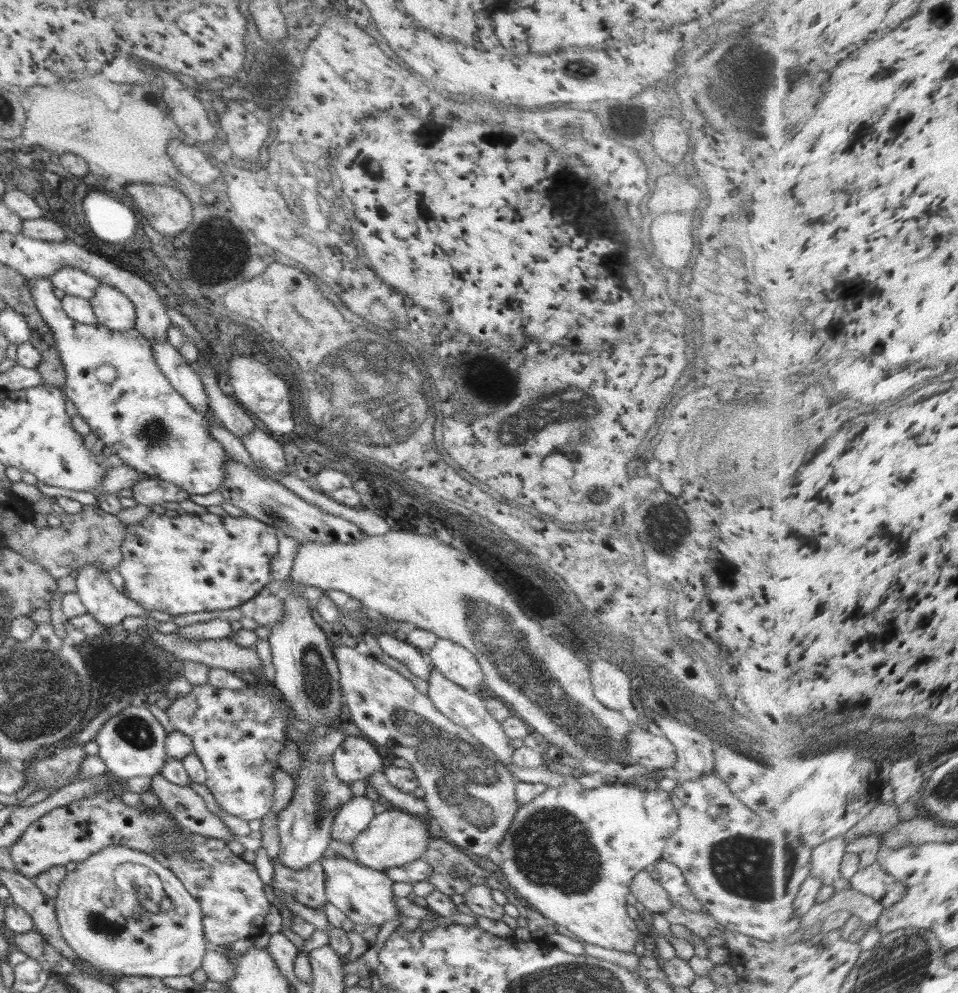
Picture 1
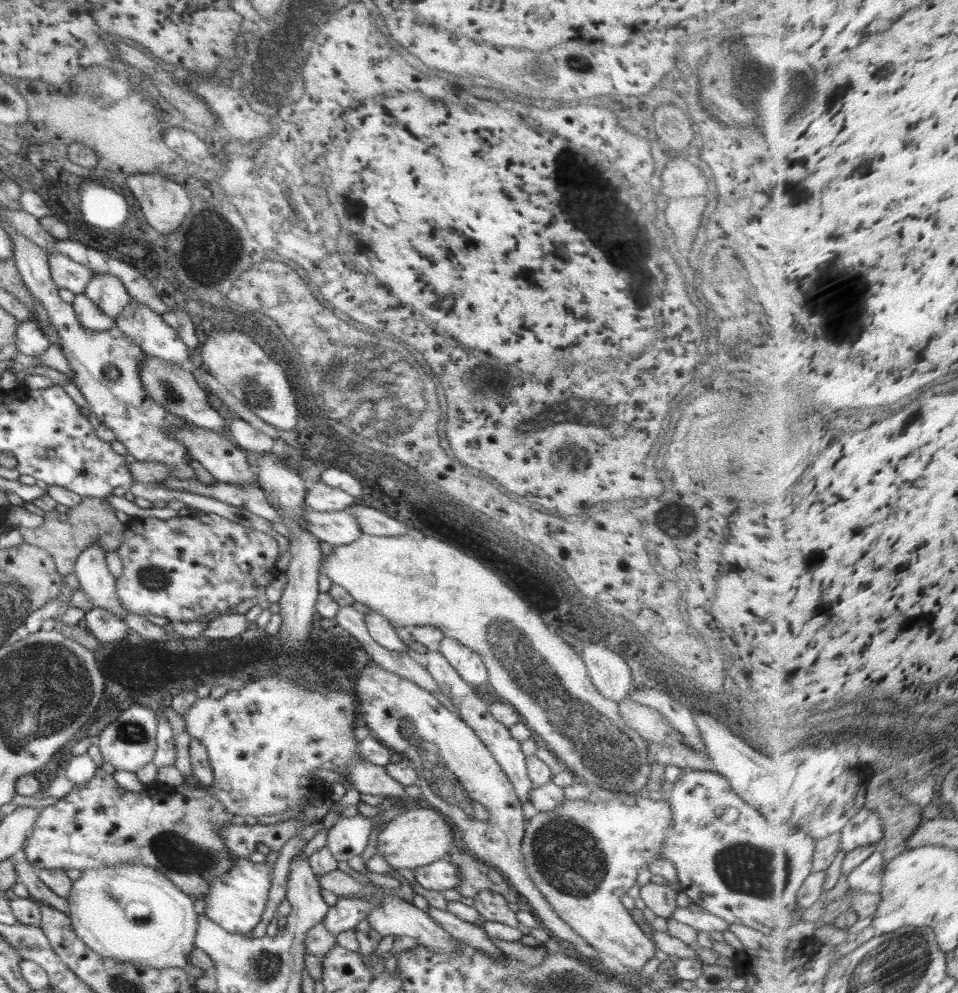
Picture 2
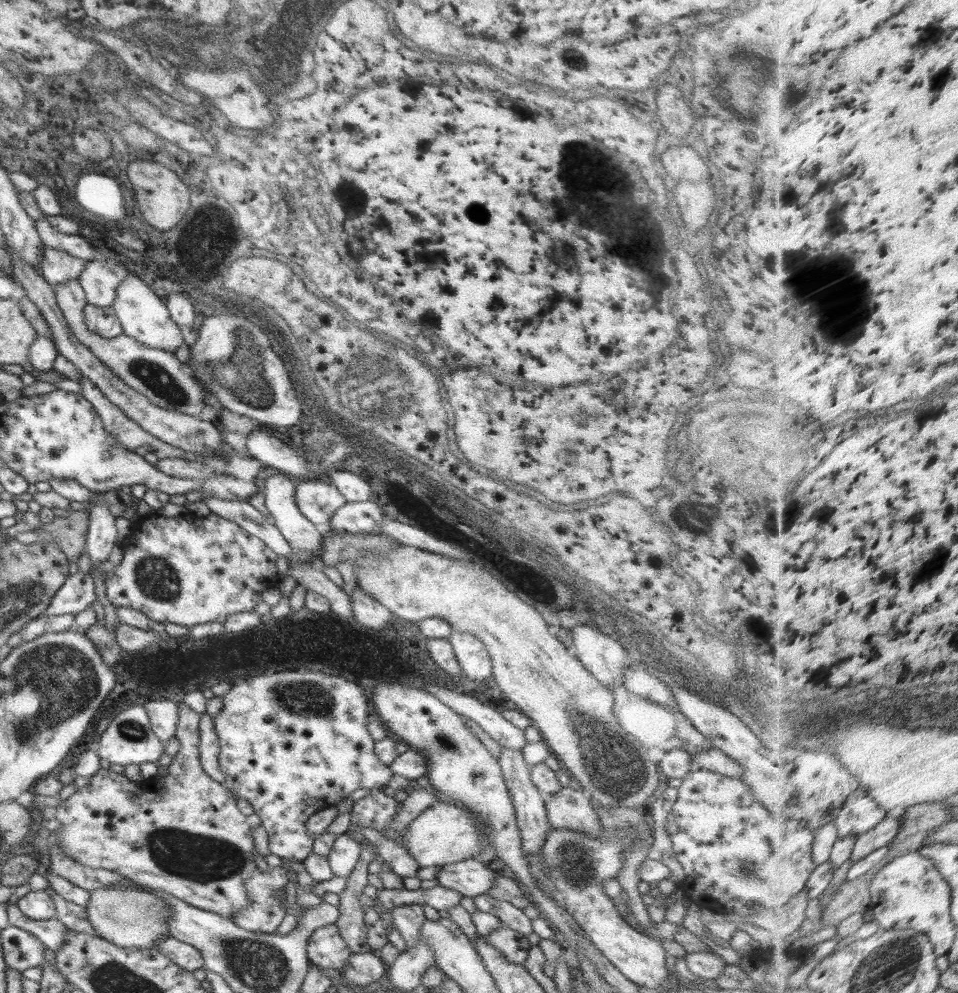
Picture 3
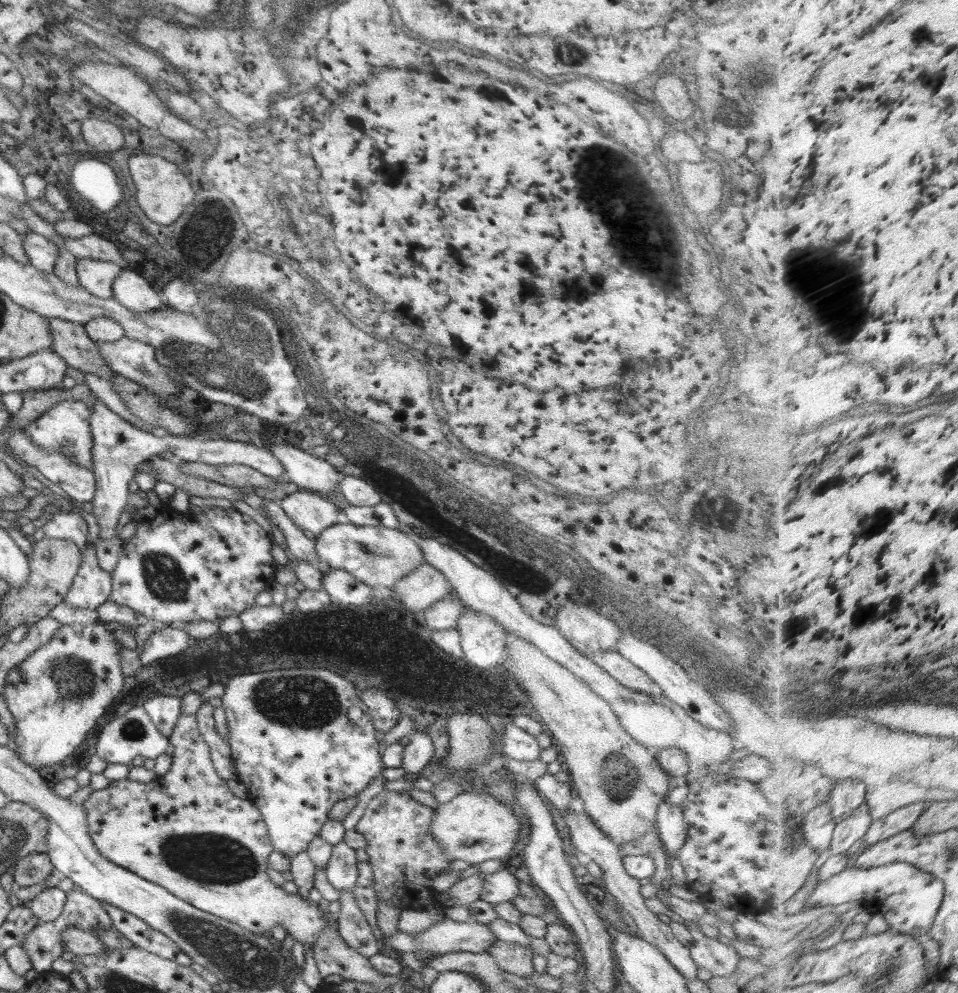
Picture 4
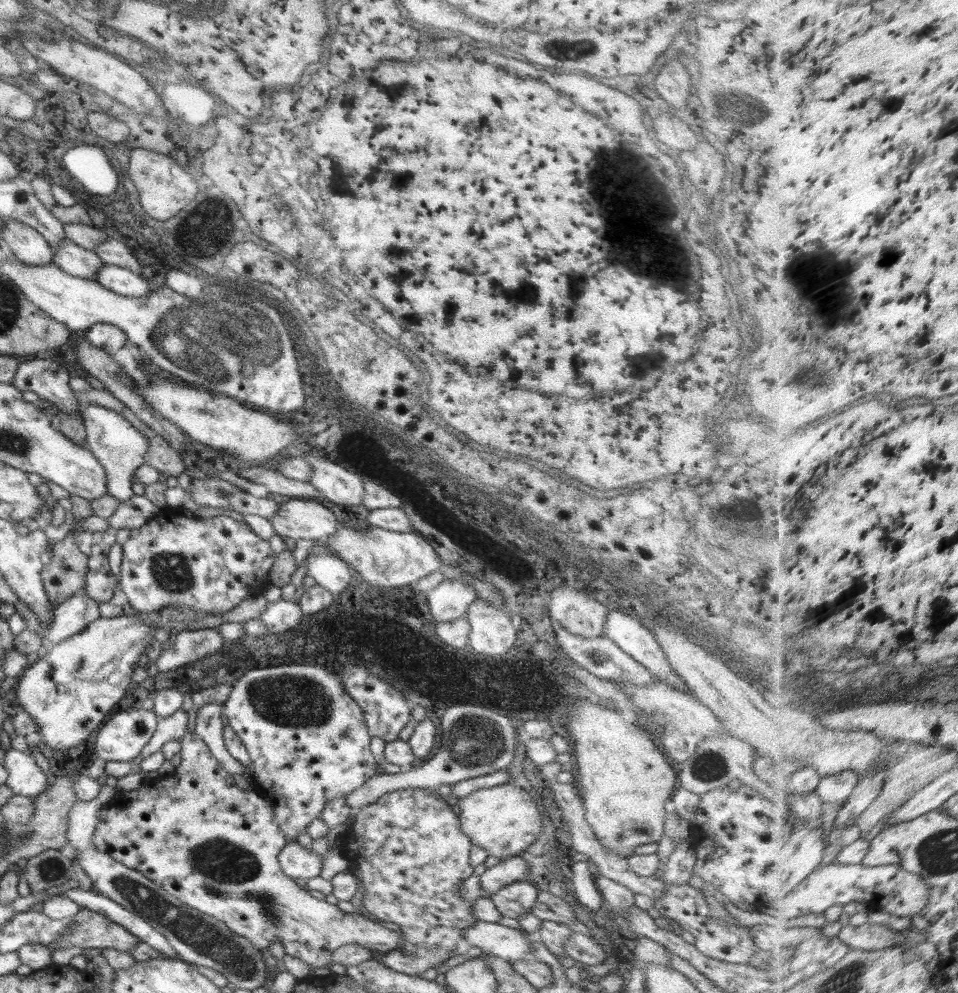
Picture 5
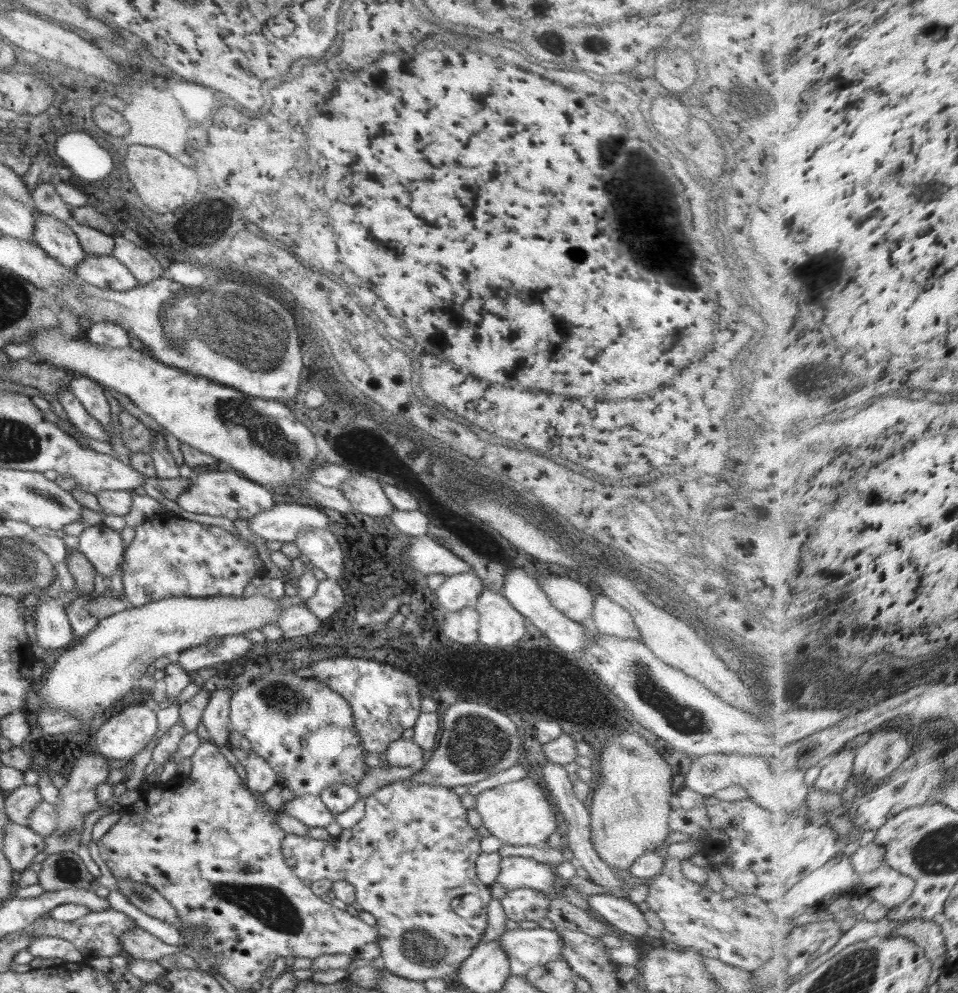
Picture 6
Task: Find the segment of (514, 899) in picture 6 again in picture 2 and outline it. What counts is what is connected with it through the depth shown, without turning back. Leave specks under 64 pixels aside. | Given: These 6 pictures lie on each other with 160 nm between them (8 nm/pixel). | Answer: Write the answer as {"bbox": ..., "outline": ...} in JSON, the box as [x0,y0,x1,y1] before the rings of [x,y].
{"bbox":[414,857,461,891],"outline":[[[446,857],[431,862],[426,866],[419,866],[415,869],[414,875],[418,884],[428,890],[441,891],[455,888],[461,881],[458,867]]]}

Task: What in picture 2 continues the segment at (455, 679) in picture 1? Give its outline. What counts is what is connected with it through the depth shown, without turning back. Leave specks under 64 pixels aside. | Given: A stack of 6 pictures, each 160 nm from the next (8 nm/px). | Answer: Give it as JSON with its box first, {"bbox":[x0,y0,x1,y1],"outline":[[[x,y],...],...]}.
{"bbox":[438,637,489,684],"outline":[[[442,637],[438,652],[456,672],[469,684],[488,684],[489,674],[480,656],[450,637]]]}

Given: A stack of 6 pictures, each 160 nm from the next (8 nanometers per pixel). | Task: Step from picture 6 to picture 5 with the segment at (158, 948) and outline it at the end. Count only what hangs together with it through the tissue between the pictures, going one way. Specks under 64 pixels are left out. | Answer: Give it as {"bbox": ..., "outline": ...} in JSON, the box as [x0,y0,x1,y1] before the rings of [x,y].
{"bbox":[47,907,139,954],"outline":[[[84,907],[74,913],[72,920],[69,928],[53,944],[47,945],[51,954],[56,949],[64,950],[72,947],[114,948],[126,952],[132,950],[139,941],[123,926]]]}

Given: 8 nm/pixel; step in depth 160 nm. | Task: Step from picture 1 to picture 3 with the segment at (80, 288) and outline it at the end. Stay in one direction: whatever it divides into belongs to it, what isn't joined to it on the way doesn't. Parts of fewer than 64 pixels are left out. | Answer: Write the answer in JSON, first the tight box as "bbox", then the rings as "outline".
{"bbox":[39,247,86,285],"outline":[[[44,247],[39,270],[46,282],[51,285],[78,280],[86,261],[76,258],[63,250]]]}

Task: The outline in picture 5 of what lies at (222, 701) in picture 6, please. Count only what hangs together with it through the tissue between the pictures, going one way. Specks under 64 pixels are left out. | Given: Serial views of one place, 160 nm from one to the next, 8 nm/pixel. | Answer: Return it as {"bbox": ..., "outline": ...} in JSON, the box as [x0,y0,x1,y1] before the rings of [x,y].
{"bbox":[194,703,244,776],"outline":[[[210,703],[199,707],[197,710],[194,732],[206,743],[212,756],[219,760],[219,763],[224,767],[224,770],[228,771],[228,774],[232,776],[234,774],[243,775],[244,766],[228,752],[223,739],[223,706],[218,703]]]}

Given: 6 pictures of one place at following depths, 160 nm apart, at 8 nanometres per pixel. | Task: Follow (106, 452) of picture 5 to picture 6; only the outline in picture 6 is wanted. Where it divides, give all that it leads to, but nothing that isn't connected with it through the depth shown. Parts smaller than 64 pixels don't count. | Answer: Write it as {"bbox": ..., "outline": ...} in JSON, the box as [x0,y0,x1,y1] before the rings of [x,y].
{"bbox":[69,375,112,443],"outline":[[[76,375],[69,384],[69,389],[72,394],[82,403],[82,406],[93,416],[98,422],[103,424],[103,427],[109,434],[109,443],[112,437],[110,405],[106,400],[106,396],[102,391],[101,385],[95,380],[88,377]]]}

